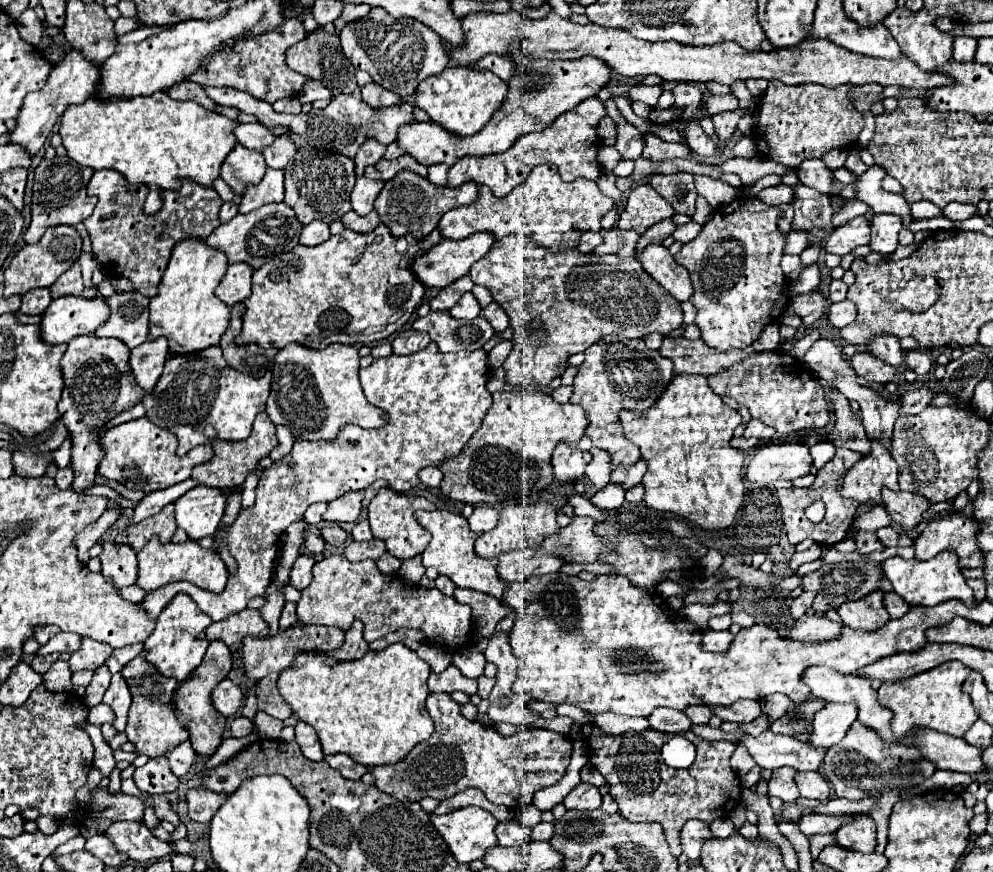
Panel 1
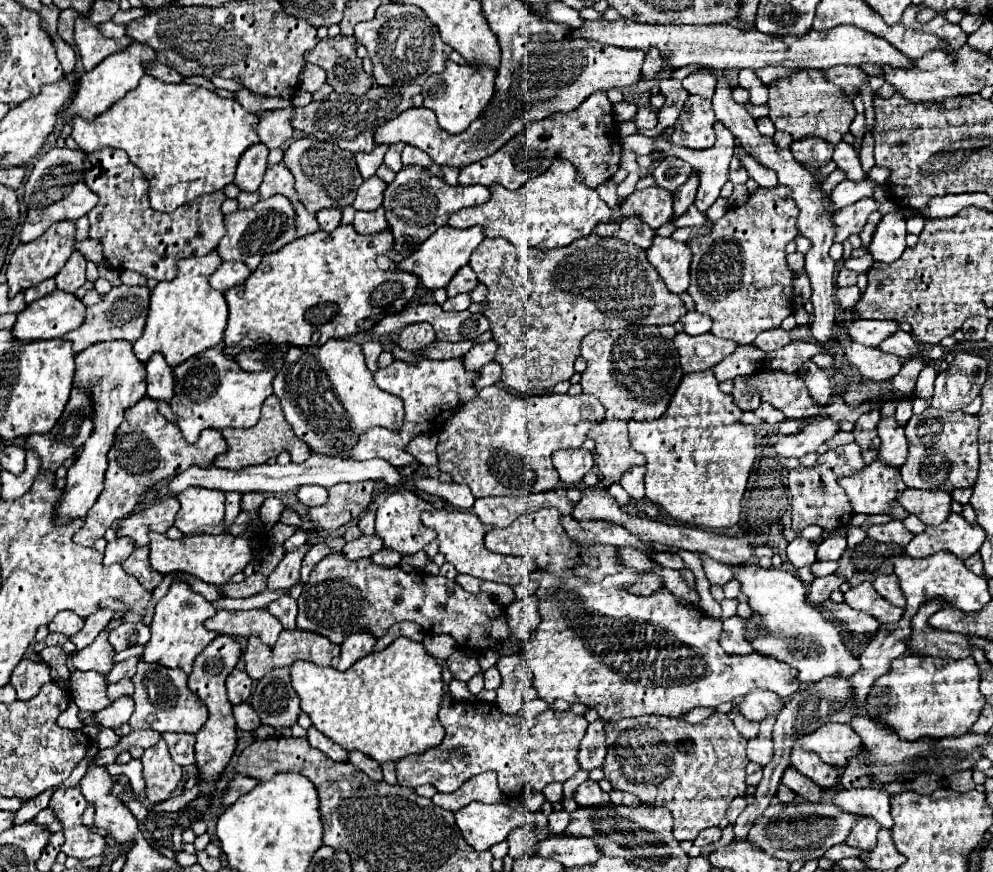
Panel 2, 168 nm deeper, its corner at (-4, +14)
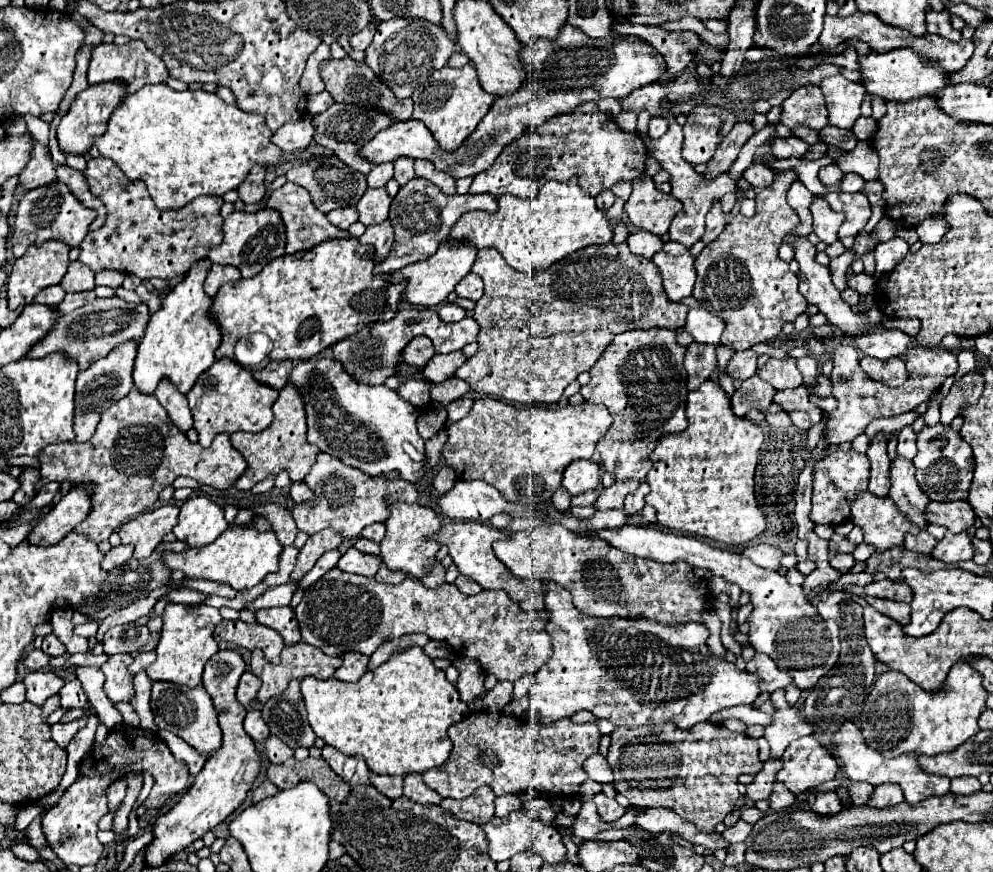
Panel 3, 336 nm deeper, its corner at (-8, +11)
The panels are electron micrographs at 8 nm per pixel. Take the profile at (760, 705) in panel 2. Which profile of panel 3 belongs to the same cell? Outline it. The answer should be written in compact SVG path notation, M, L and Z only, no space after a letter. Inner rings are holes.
M776 690L770 700L774 702L776 706L776 712L774 712L774 722L770 726L766 726L766 734L764 738L770 742L770 758L780 758L786 750L786 746L792 742L792 740L798 740L802 736L810 736L814 734L814 728L812 724L808 724L802 714L790 706L784 698L784 692L782 690Z

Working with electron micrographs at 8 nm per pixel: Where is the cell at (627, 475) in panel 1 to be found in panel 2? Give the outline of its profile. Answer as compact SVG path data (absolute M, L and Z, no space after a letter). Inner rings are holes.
M638 465L638 467L632 467L628 473L624 473L624 477L620 479L620 485L634 499L644 497L644 473L646 473L646 467Z

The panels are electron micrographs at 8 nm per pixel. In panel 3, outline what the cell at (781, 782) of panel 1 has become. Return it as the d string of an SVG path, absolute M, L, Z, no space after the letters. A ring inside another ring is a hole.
M824 792L824 794L810 794L808 806L812 812L820 816L834 816L836 812L842 812L842 802L836 796L836 792Z

